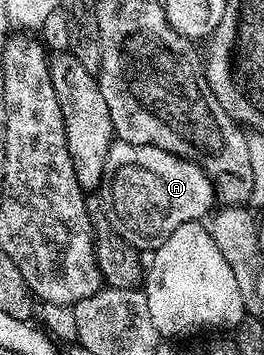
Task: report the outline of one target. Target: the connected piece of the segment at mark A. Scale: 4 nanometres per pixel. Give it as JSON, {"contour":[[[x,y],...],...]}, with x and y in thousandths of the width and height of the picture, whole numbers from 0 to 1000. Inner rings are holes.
{"contour":[[[455,394],[432,397],[409,428],[405,473],[394,479],[383,530],[386,538],[398,535],[409,569],[398,575],[398,589],[424,637],[458,670],[534,710],[576,710],[610,696],[636,665],[693,631],[780,617],[822,569],[807,513],[765,485],[761,468],[746,459],[670,442],[625,420],[564,408],[496,408],[492,400]]]}

